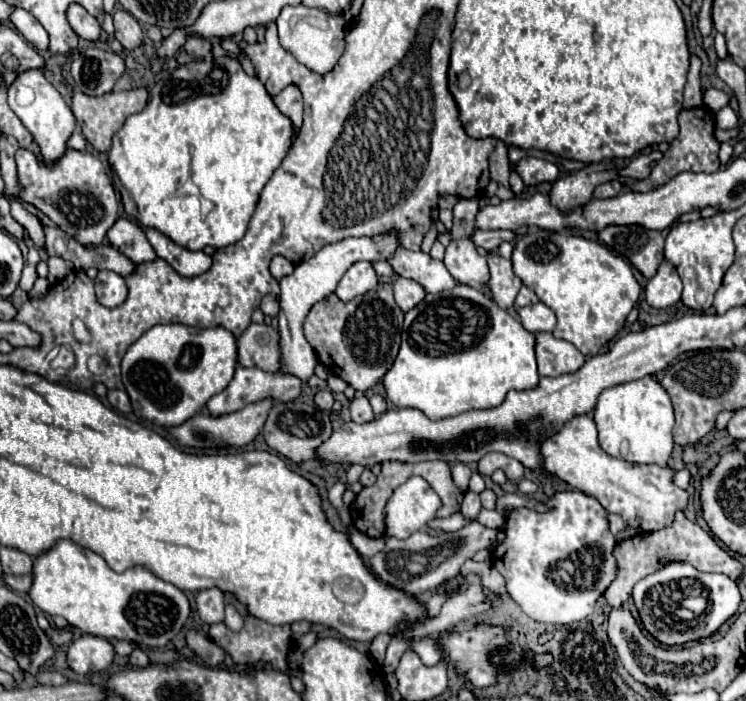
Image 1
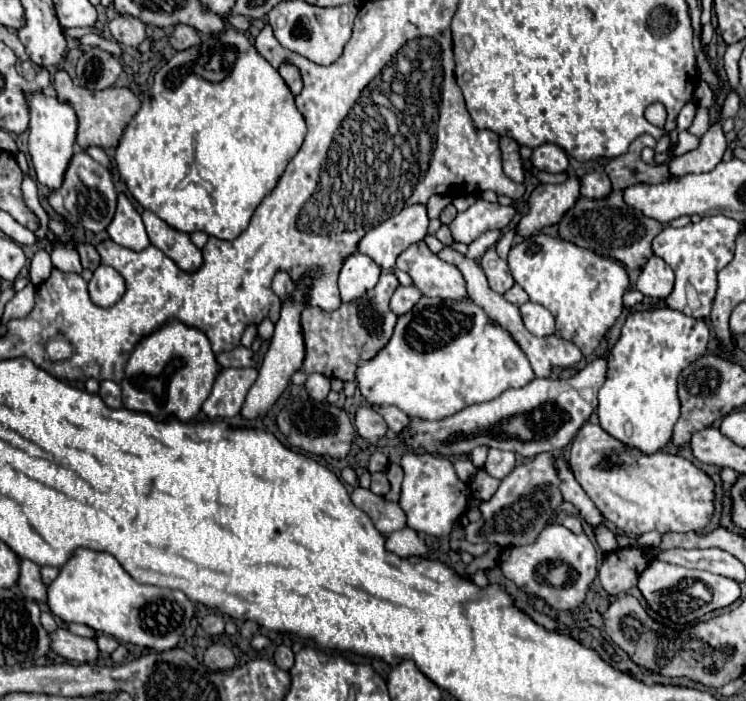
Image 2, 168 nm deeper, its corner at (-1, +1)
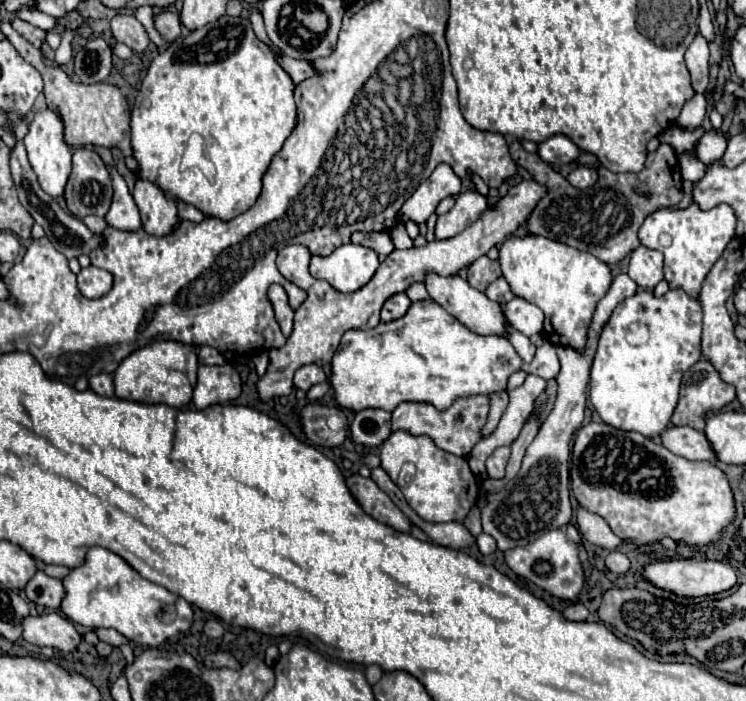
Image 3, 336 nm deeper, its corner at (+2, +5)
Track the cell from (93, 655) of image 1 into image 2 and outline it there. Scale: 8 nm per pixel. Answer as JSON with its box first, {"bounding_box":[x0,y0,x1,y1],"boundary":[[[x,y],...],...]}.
{"bounding_box":[51,629,99,663],"boundary":[[[57,629],[51,633],[53,651],[71,663],[95,663],[99,657],[99,647],[95,639],[73,635],[69,629]]]}

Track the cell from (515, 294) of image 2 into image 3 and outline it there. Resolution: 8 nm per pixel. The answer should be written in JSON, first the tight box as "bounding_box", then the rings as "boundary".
{"bounding_box":[486,277,514,305],"boundary":[[[504,277],[496,279],[494,283],[490,283],[488,289],[486,289],[486,295],[488,295],[488,299],[498,301],[498,303],[502,303],[502,305],[508,303],[510,299],[514,299],[514,293],[510,291],[510,287],[508,287],[508,283],[506,283]]]}

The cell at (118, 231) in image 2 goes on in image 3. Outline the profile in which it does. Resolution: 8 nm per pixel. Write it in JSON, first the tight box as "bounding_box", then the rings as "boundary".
{"bounding_box":[106,167,142,231],"boundary":[[[110,167],[112,183],[114,183],[114,201],[110,205],[110,211],[106,215],[106,221],[110,227],[122,229],[122,231],[138,231],[142,227],[138,207],[132,199],[132,193],[128,191],[126,181],[118,175],[116,169]]]}

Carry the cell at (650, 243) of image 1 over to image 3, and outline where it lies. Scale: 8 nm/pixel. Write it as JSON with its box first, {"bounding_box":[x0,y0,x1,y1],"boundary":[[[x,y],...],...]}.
{"bounding_box":[512,145,684,265],"boundary":[[[660,145],[654,153],[648,153],[646,165],[640,173],[612,173],[606,167],[598,167],[598,181],[588,189],[572,187],[558,171],[544,163],[538,153],[526,153],[518,147],[512,151],[512,157],[534,177],[536,183],[546,187],[546,197],[538,201],[526,219],[526,229],[534,235],[592,253],[608,265],[622,261],[640,245],[638,227],[650,211],[684,203],[682,177],[678,161],[674,159],[676,151],[670,145]]]}

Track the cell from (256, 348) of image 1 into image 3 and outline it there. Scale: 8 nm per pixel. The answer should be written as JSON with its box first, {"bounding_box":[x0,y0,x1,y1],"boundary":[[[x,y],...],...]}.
{"bounding_box":[198,347,224,365],"boundary":[[[198,347],[198,361],[204,365],[224,365],[224,357],[214,347]]]}

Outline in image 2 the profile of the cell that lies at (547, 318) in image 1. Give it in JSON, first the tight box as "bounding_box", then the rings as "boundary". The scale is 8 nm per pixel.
{"bounding_box":[519,303,555,337],"boundary":[[[525,303],[519,307],[521,309],[521,317],[523,317],[523,323],[525,327],[537,335],[537,337],[545,337],[545,335],[551,335],[555,331],[555,317],[539,303]]]}

